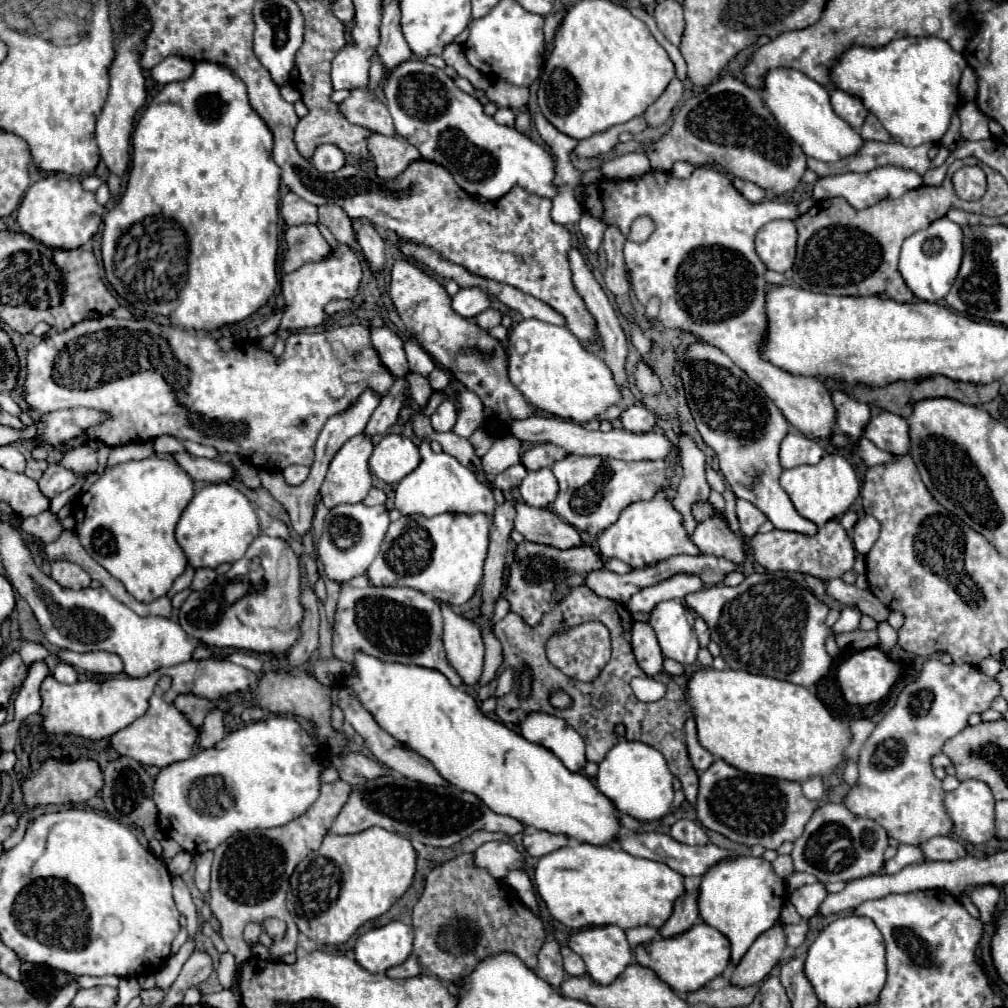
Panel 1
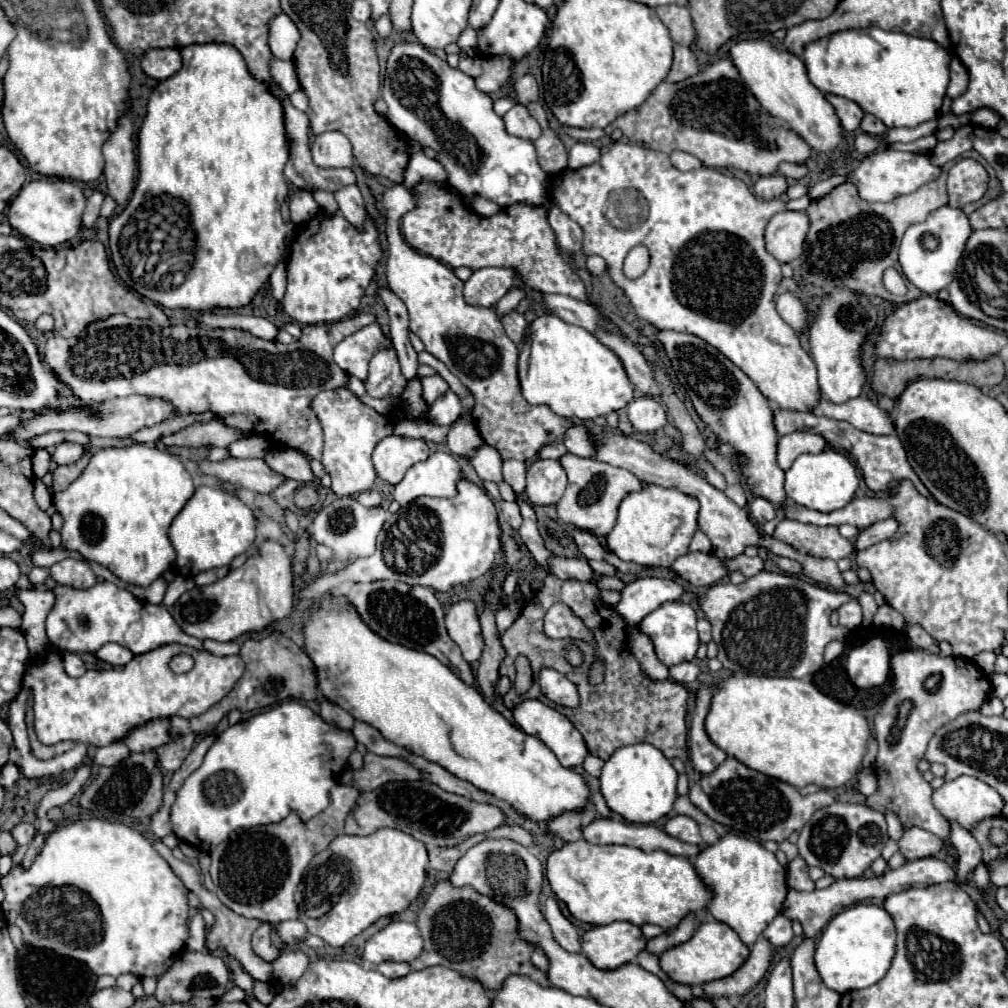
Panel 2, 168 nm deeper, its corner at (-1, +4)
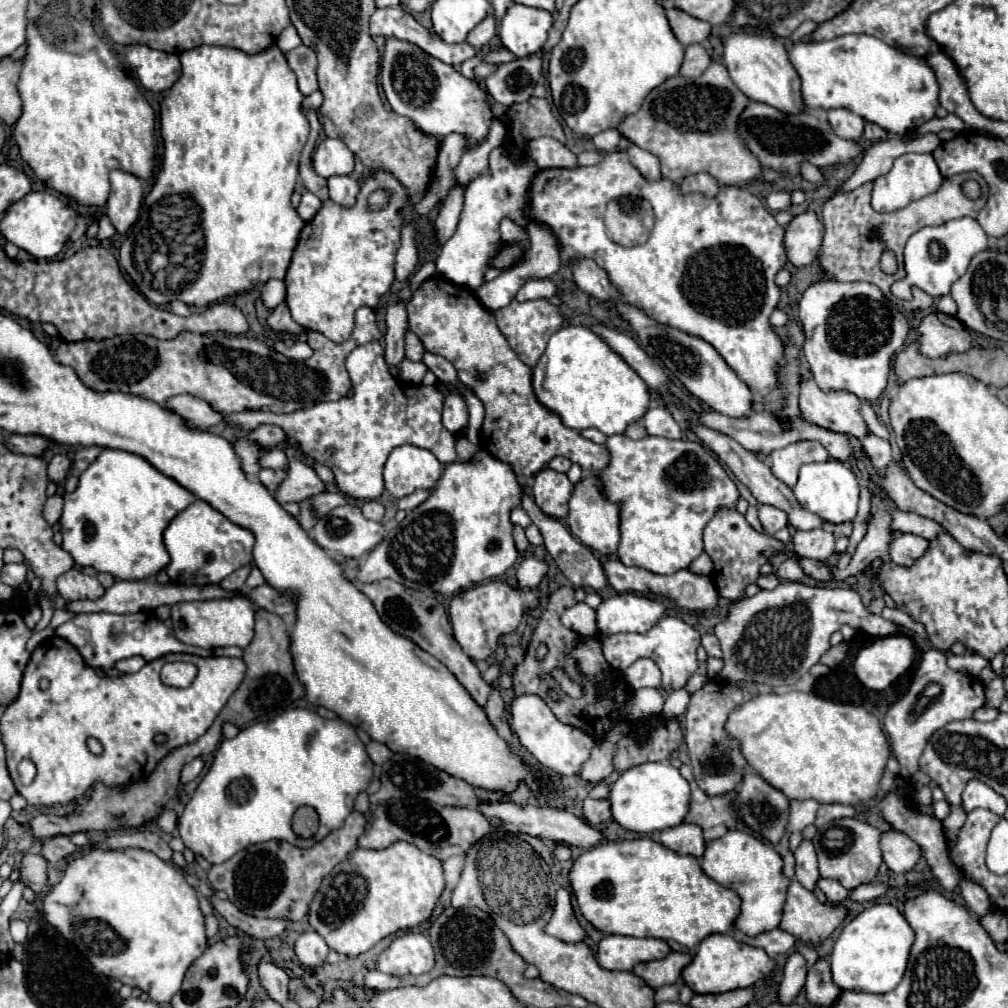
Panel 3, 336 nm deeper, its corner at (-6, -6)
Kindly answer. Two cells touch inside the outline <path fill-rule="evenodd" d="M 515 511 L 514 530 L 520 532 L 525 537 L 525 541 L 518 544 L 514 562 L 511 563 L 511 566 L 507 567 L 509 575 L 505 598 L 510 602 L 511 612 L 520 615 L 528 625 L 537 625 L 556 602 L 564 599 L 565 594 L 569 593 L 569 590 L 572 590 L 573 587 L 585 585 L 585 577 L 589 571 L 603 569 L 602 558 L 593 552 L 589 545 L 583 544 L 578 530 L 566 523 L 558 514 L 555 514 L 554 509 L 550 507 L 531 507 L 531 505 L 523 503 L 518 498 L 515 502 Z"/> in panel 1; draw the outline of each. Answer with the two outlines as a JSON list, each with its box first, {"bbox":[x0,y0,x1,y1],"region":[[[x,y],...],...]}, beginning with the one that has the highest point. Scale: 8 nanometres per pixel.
[{"bbox":[514,498,583,550],"region":[[[518,498],[515,511],[514,530],[520,532],[526,541],[560,550],[583,545],[578,530],[555,514],[554,509],[531,507]]]},{"bbox":[505,541,603,625],"region":[[[522,541],[515,551],[514,562],[509,569],[505,598],[510,602],[511,612],[517,613],[528,625],[537,625],[556,602],[564,599],[573,587],[585,585],[589,571],[603,569],[602,558],[591,547],[583,544],[579,548],[560,550]]]}]

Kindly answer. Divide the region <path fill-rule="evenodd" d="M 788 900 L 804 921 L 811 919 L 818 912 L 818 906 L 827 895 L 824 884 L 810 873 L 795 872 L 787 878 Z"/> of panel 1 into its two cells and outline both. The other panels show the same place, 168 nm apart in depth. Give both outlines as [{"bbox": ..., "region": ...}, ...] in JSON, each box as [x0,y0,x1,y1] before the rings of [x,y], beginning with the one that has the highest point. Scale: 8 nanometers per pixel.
[{"bbox":[787,872,818,892],"region":[[[795,872],[787,878],[787,892],[792,892],[793,889],[798,889],[801,885],[813,884],[818,882],[817,877],[810,873]]]},{"bbox":[788,882,827,921],"region":[[[816,882],[813,884],[801,885],[788,893],[788,900],[804,921],[811,919],[818,912],[818,906],[826,898],[827,891],[824,884]]]}]

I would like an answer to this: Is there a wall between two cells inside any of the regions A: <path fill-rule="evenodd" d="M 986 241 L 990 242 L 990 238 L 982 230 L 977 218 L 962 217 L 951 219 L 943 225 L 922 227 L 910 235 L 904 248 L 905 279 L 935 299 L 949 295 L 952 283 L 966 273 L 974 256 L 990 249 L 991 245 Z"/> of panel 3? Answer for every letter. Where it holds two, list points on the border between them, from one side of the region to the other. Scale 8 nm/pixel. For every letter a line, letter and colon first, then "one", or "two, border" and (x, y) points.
A: one

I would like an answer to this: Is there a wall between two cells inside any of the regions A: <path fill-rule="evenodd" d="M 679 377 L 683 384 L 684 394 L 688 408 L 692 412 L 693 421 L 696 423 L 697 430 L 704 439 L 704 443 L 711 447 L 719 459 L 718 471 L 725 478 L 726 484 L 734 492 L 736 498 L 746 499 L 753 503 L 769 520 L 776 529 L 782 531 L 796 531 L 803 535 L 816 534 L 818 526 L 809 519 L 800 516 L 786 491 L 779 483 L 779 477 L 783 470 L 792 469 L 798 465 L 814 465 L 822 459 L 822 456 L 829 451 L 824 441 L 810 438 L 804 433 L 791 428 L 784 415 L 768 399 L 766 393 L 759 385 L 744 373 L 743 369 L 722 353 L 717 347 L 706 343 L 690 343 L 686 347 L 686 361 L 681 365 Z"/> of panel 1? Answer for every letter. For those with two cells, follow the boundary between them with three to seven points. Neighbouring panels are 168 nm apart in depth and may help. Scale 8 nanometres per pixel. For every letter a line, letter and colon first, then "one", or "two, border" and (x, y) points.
A: two, border (790, 427), (781, 440), (778, 449), (779, 464), (783, 469)

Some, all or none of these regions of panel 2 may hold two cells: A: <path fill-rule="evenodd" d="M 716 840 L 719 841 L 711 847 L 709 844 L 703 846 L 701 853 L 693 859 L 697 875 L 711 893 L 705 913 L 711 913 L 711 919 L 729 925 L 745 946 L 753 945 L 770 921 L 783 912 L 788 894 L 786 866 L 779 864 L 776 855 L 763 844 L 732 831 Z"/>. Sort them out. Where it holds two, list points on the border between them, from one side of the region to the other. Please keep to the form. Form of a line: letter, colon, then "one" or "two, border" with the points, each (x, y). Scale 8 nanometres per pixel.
A: one

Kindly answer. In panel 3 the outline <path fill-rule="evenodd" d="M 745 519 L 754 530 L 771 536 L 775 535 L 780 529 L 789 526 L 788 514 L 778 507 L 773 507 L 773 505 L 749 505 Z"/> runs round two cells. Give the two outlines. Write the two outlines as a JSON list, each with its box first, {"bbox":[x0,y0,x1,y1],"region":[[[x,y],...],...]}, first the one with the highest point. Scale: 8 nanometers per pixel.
[{"bbox":[758,504,789,536],"region":[[[759,504],[758,506],[759,520],[767,535],[773,536],[776,532],[780,531],[780,529],[789,526],[788,514],[782,511],[782,509],[765,504]]]},{"bbox":[745,505,766,534],"region":[[[749,505],[748,510],[745,513],[745,519],[748,521],[748,524],[754,528],[754,530],[759,531],[759,533],[766,534],[765,529],[763,529],[762,524],[760,523],[758,511],[758,505]]]}]

